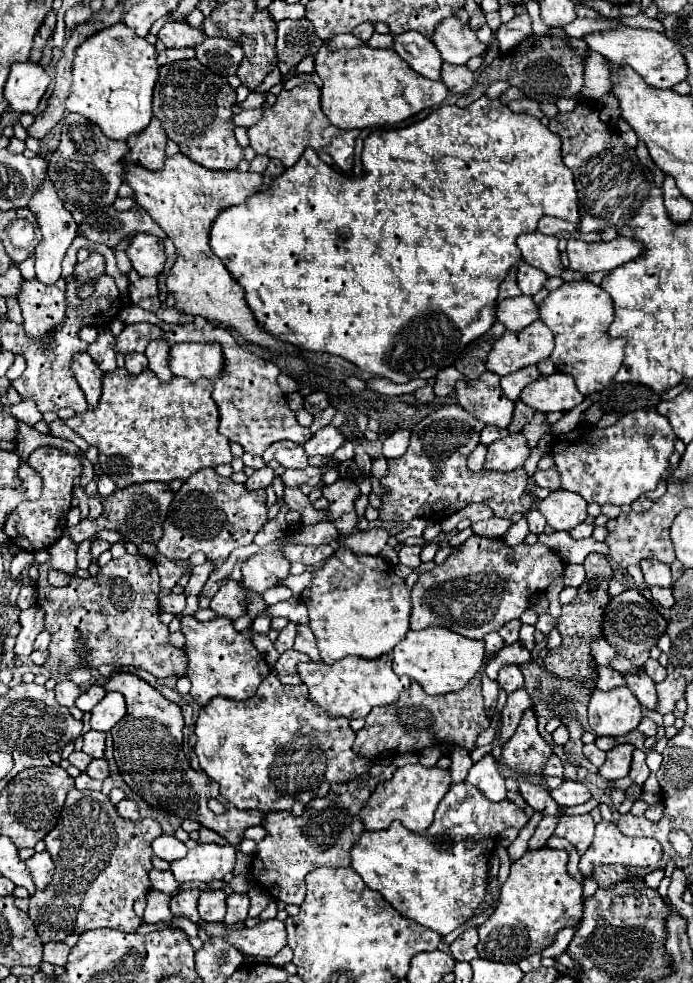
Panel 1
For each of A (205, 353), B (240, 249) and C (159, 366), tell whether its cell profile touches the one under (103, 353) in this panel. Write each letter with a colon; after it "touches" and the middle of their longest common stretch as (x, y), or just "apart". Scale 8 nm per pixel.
A: apart
B: apart
C: apart

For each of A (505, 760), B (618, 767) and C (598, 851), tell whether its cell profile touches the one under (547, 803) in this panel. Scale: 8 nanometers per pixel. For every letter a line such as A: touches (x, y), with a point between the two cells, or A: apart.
A: touches (534, 785)
B: apart
C: apart

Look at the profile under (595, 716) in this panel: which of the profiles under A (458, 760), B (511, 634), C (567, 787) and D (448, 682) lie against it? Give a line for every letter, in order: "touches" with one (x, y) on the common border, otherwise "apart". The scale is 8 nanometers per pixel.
A: apart
B: apart
C: apart
D: apart

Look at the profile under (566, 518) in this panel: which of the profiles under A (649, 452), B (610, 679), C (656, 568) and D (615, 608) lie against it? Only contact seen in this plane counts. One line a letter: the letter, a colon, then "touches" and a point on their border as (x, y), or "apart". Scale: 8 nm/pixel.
A: touches (576, 493)
B: apart
C: apart
D: apart

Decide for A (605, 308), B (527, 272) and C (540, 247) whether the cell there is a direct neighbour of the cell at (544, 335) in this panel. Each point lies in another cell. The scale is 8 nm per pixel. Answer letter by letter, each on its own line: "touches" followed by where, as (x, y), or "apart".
A: touches (551, 332)
B: apart
C: apart

